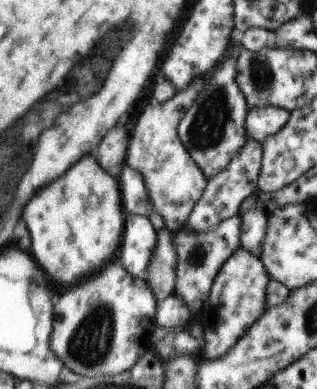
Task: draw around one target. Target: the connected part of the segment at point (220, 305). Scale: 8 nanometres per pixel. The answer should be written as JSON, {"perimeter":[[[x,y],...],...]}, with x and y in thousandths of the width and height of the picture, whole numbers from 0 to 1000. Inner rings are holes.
{"perimeter":[[[757,635],[688,697],[659,751],[669,828],[644,843],[644,895],[634,918],[656,925],[694,920],[795,843],[801,828],[839,802],[839,743],[852,722],[830,674]]]}

